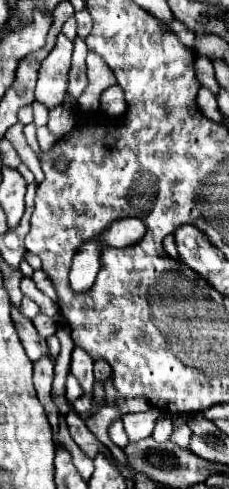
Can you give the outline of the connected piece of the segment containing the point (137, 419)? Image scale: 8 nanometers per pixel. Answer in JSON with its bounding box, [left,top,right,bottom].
[122,407,162,441]

